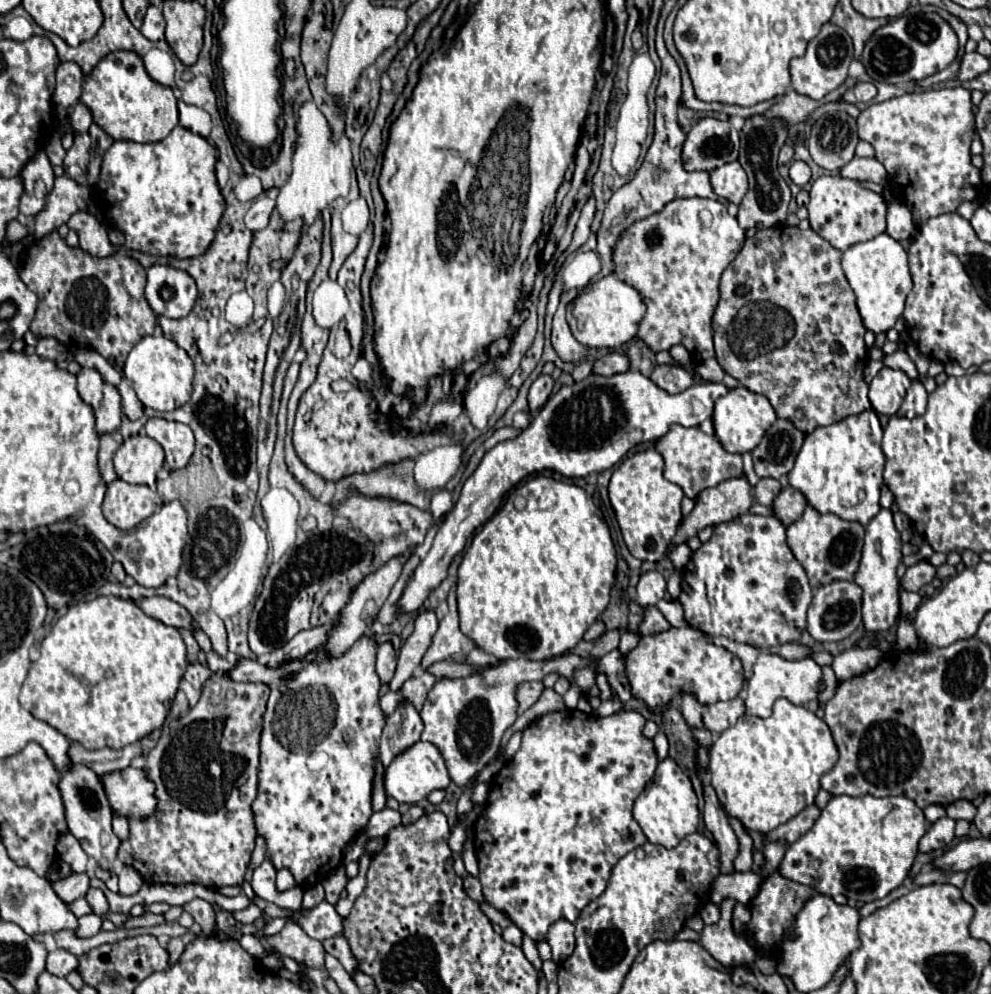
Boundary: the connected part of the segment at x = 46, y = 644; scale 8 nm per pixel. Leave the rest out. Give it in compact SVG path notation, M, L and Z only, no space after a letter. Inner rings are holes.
M107 595L107 597L97 597L93 601L87 601L87 603L79 603L79 605L73 605L69 607L69 611L53 625L51 633L43 639L41 643L41 655L39 659L31 665L29 669L29 675L21 687L21 695L19 695L19 703L31 711L37 719L43 719L47 721L49 725L53 725L57 731L61 731L69 741L79 741L85 749L103 749L103 747L109 747L109 749L121 749L129 743L137 743L139 739L147 737L151 731L159 729L173 705L173 699L175 699L175 693L177 693L177 687L179 687L179 681L187 669L187 659L185 659L185 643L179 635L179 631L175 627L167 627L163 625L161 621L145 615L137 605L135 601L131 599L121 599L121 597L115 597L115 595Z

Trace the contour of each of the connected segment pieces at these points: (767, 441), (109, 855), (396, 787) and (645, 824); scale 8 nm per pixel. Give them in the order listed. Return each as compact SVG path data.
M777 419L763 441L753 449L757 477L779 479L793 469L795 457L803 445L805 435L785 419Z
M75 763L73 767L69 767L69 771L61 771L59 791L65 807L67 829L79 839L83 851L89 857L93 857L103 869L113 869L113 859L117 857L117 849L121 841L111 829L113 811L109 807L105 787L101 787L99 775L95 771L89 771L89 767L81 767L79 763Z
M417 741L407 751L403 751L387 767L387 773L385 773L387 795L395 797L399 803L411 803L411 805L425 799L435 789L447 789L449 783L451 783L451 779L449 779L441 751L437 751L437 747L433 747L433 743L423 743L423 741Z
M667 757L657 765L655 777L635 801L633 817L641 825L647 841L655 845L663 845L667 849L673 849L675 845L679 845L681 839L697 831L697 823L699 823L697 795L693 791L689 777L679 769L675 759Z

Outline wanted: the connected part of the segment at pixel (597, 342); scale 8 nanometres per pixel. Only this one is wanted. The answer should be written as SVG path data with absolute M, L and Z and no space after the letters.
M613 273L587 285L569 305L567 305L567 323L573 337L585 347L607 347L619 349L637 335L637 327L645 315L645 303L639 293L617 279Z

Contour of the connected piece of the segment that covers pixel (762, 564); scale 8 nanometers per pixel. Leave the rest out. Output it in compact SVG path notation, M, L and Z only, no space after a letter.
M745 513L729 523L715 527L713 537L703 543L683 569L683 585L679 603L683 607L685 623L707 635L723 635L727 639L749 643L759 649L799 641L805 629L805 617L811 603L811 587L803 567L793 559L785 541L785 527L775 515Z

